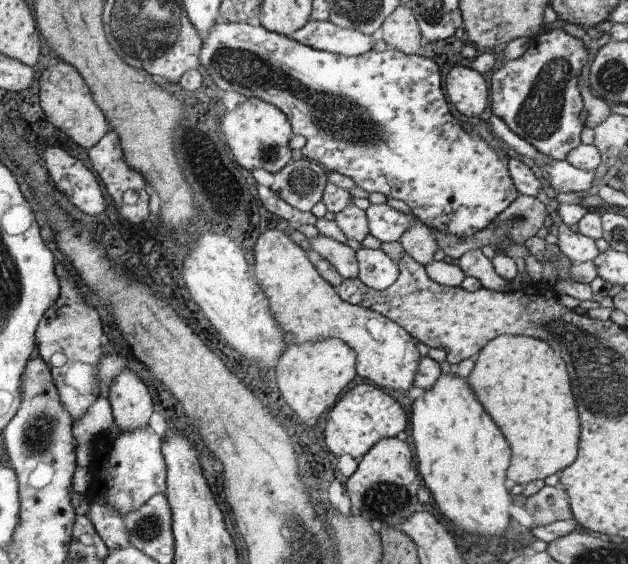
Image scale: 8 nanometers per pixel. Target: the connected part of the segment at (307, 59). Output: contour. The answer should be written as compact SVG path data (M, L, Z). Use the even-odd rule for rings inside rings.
M218 23L210 32L206 33L204 47L201 49L200 65L202 65L214 84L224 91L236 91L244 94L247 98L258 97L266 100L280 108L289 117L290 124L293 124L294 134L300 134L306 138L306 144L301 149L301 154L306 159L320 163L327 172L334 171L352 178L356 186L360 186L366 192L382 192L384 196L405 202L409 210L416 215L416 218L426 226L434 230L440 230L444 234L452 236L471 236L482 230L493 222L494 218L503 210L506 210L518 196L518 188L514 186L512 174L508 174L509 164L504 150L495 151L476 132L464 132L464 128L456 122L456 118L450 114L450 107L446 102L446 96L442 96L442 77L435 60L420 55L408 55L400 50L388 48L384 52L377 52L373 49L362 56L345 57L328 51L321 51L312 48L310 45L302 44L291 37L270 32L262 25L253 26L249 23Z

